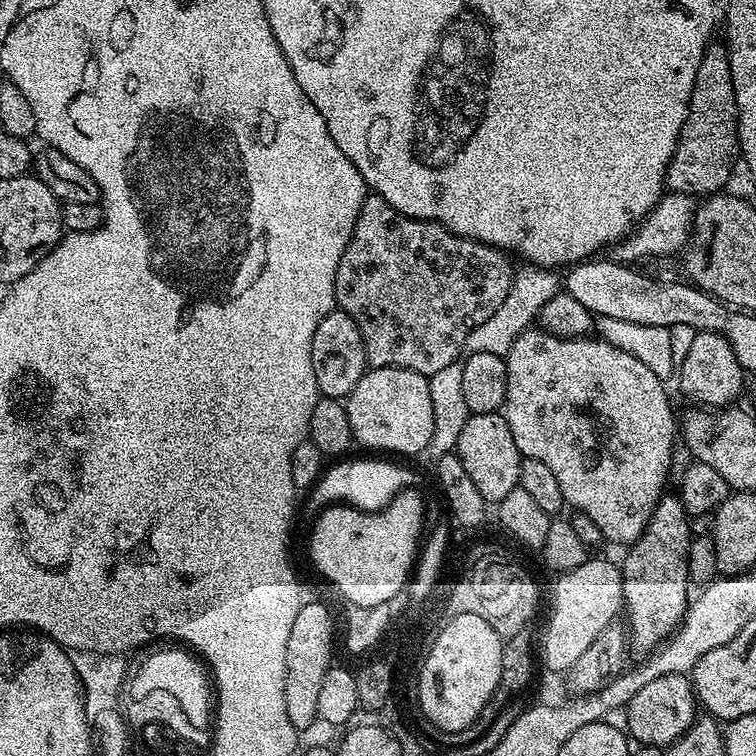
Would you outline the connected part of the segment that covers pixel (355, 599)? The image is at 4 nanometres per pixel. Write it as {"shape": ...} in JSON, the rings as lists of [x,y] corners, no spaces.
{"shape":[[[416,490],[398,492],[379,511],[329,506],[315,518],[312,560],[320,567],[321,574],[345,596],[348,604],[360,607],[387,604],[394,601],[403,588],[405,591],[418,552],[416,539],[424,524],[424,500]]]}

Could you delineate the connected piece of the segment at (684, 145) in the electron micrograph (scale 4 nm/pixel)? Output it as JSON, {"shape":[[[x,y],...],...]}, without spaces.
{"shape":[[[717,42],[709,43],[708,47],[704,49],[704,57],[700,60],[698,66],[698,74],[694,74],[694,86],[692,87],[692,97],[688,103],[688,113],[682,122],[682,130],[680,137],[676,143],[676,149],[672,155],[672,161],[668,164],[666,173],[666,184],[673,192],[686,192],[693,198],[707,198],[721,190],[727,189],[728,179],[732,176],[732,171],[736,168],[736,160],[738,164],[738,157],[740,156],[740,135],[738,134],[738,110],[736,109],[736,99],[734,98],[734,82],[730,74],[730,62],[728,61],[728,49],[723,43],[716,44]]]}

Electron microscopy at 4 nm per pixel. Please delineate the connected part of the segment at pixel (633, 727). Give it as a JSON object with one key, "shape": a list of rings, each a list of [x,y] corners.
{"shape":[[[687,675],[654,678],[650,686],[642,686],[628,704],[628,728],[631,739],[640,746],[671,746],[690,730],[698,718],[698,701],[691,679]]]}

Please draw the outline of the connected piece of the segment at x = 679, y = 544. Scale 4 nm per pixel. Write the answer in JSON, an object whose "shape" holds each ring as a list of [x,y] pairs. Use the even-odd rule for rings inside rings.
{"shape":[[[665,494],[656,503],[656,509],[644,533],[627,549],[628,557],[625,558],[624,564],[622,563],[622,608],[626,616],[628,612],[628,647],[633,657],[651,657],[679,628],[685,614],[688,613],[689,519],[679,495]]]}

